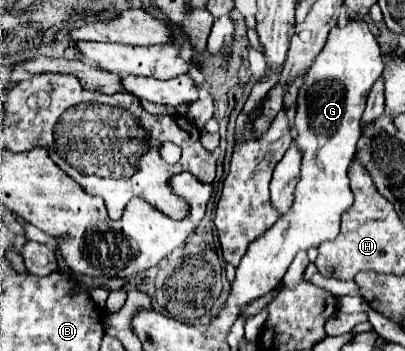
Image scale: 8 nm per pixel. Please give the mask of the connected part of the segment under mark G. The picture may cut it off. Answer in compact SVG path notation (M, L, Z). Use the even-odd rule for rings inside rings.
M348 21L346 27L334 27L330 31L324 49L308 69L304 85L298 91L294 143L300 145L304 157L302 177L294 189L294 201L288 213L248 245L248 251L236 269L230 297L220 309L220 315L208 327L208 335L230 331L242 307L276 289L300 249L306 251L310 247L318 247L338 235L340 217L344 209L352 205L348 167L356 153L356 141L360 139L360 119L370 87L382 71L384 59L380 45L364 21Z

